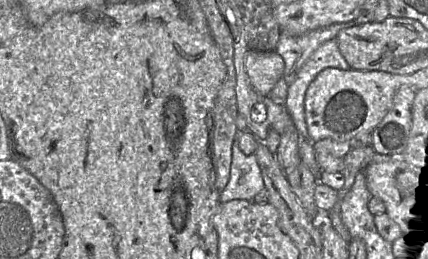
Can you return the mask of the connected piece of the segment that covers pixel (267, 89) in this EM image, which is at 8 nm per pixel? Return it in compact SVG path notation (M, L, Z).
M249 49L245 56L245 70L252 87L261 95L269 96L283 77L284 60L275 50L263 52Z

